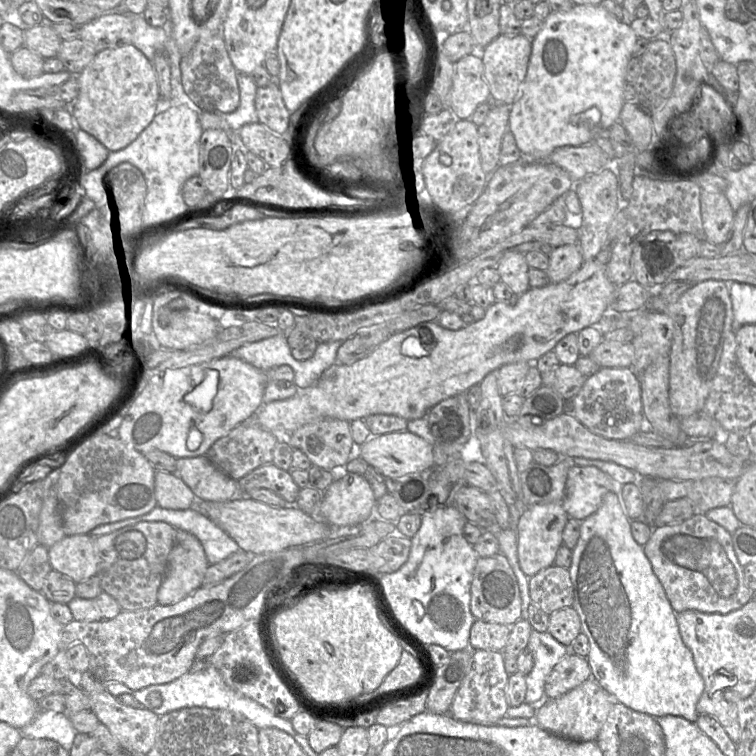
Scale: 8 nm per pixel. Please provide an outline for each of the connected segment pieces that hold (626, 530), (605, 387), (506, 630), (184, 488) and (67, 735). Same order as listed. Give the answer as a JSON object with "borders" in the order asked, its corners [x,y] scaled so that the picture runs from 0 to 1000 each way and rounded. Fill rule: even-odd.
{"borders":[[[[804,651],[792,672],[770,688],[766,713],[757,726],[757,743],[751,751],[759,780],[757,803],[766,813],[769,837],[779,847],[776,874],[786,899],[811,919],[815,929],[866,950],[890,946],[919,955],[925,947],[921,934],[931,914],[931,899],[901,844],[896,811],[865,759],[851,722],[836,709],[835,690],[825,679],[819,656]]],[[[794,487],[788,493],[778,497],[769,516],[750,530],[746,545],[755,546],[783,573],[803,581],[831,582],[847,570],[861,570],[851,546],[847,500],[833,487]]],[[[630,820],[623,829],[620,856],[627,861],[664,861],[675,837],[676,828]]],[[[206,623],[205,656],[208,669],[246,675],[258,668],[259,657],[254,648],[230,626]]],[[[52,940],[38,958],[26,963],[26,968],[34,976],[71,979],[90,993],[103,971],[91,946],[73,940]]]]}

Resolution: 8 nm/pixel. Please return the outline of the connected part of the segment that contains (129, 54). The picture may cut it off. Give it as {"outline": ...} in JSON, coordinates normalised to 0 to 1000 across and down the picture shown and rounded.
{"outline":[[[175,58],[136,65],[101,99],[104,123],[91,140],[101,165],[131,185],[146,201],[164,197],[201,161],[212,131],[208,99],[201,81]]]}

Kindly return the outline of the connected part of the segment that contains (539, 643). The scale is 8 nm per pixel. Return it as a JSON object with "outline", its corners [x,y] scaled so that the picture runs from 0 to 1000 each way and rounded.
{"outline":[[[704,832],[696,858],[705,868],[706,881],[696,893],[697,914],[693,929],[704,933],[720,919],[722,898],[733,881],[750,866],[750,854],[738,849],[725,836]]]}

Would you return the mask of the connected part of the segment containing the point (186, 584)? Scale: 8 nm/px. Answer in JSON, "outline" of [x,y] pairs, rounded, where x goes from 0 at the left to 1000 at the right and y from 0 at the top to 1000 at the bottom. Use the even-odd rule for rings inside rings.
{"outline":[[[234,700],[220,759],[209,779],[208,798],[228,800],[255,784],[267,775],[275,749],[266,717],[250,704]]]}

